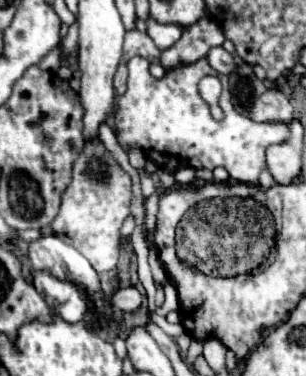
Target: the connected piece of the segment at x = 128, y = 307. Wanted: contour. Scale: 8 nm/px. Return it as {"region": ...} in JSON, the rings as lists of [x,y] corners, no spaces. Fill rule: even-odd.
{"region":[[[126,287],[126,289],[116,289],[112,295],[112,305],[118,307],[120,311],[138,311],[142,307],[142,295],[136,287]]]}

